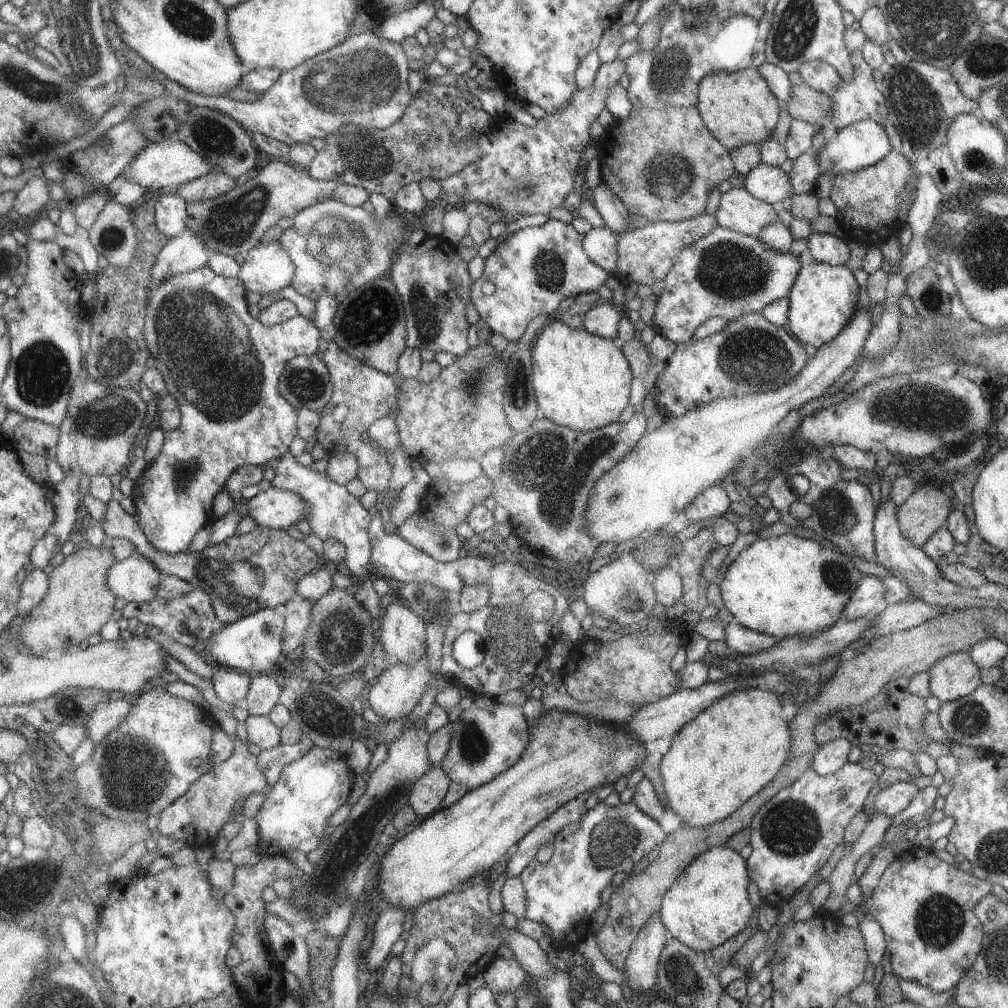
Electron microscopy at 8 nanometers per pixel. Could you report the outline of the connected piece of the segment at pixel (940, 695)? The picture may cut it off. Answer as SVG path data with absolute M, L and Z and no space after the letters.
M961 651L947 655L928 668L931 695L941 704L962 699L983 684L980 672L970 654Z

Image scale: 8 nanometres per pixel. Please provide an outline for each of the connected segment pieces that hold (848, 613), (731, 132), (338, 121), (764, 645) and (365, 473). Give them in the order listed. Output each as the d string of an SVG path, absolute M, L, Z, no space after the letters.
M863 577L850 592L850 598L842 606L842 615L839 618L857 620L880 609L884 592L886 588L878 578Z
M758 67L706 76L698 86L696 108L707 131L730 151L735 172L746 176L761 163L759 144L771 139L781 108L767 81L758 73Z
M374 30L365 34L352 35L326 53L306 60L294 70L284 72L278 83L266 92L257 102L240 102L229 96L202 96L190 92L186 86L172 80L166 80L170 97L186 100L192 105L214 108L228 114L238 124L246 128L251 135L266 134L271 138L286 142L290 147L297 143L311 143L314 138L326 139L334 135L343 126L362 126L365 128L386 129L401 120L414 101L414 92L410 90L411 59L402 43L387 40Z
M734 622L724 626L726 631L725 644L738 655L754 655L756 652L766 652L774 644L780 642L780 638L769 636L742 626Z
M336 340L330 342L328 350L325 352L323 360L326 365L329 366L331 376L335 385L335 394L333 400L330 402L329 407L324 408L321 413L322 421L319 428L316 439L317 443L323 448L329 457L337 456L338 454L352 454L358 458L358 477L364 482L369 491L376 492L378 494L378 504L385 506L391 514L396 510L396 506L402 502L402 499L406 499L404 495L404 489L392 490L392 482L394 482L394 463L391 454L382 453L372 441L368 440L368 433L370 428L373 428L380 420L386 418L397 419L400 413L400 406L398 406L401 394L401 379L399 375L386 374L380 370L376 370L364 364L360 360L351 356L345 349L342 349Z

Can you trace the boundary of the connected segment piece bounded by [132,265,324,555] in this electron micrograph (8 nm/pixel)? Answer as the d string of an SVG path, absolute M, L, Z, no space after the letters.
M207 265L194 271L180 272L180 274L166 278L164 284L160 284L158 288L151 291L149 307L146 308L146 340L149 342L151 352L156 359L157 368L160 368L165 375L168 393L179 401L183 413L183 424L178 430L166 433L165 445L161 454L147 466L141 478L135 480L132 497L137 507L140 526L146 532L148 540L159 550L169 554L176 555L187 551L190 544L194 542L194 538L198 536L198 532L202 532L204 528L206 529L216 520L214 498L226 489L234 472L238 472L247 465L269 466L275 464L285 455L289 455L290 446L294 444L296 436L299 436L300 411L282 394L281 380L284 378L286 368L289 367L290 360L301 355L316 355L316 352L320 351L320 338L324 333L312 319L309 320L309 318L304 318L301 315L280 325L267 326L263 324L258 318L254 318L250 314L250 304L248 304L248 296L246 296L248 292L246 291L246 286L239 277L229 278L217 274Z

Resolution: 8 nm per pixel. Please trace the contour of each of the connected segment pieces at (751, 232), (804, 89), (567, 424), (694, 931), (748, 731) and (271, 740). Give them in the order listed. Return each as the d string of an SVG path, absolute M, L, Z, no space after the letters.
M746 188L721 194L715 218L720 227L747 236L759 236L768 224L779 219L772 205L757 200Z
M802 83L790 88L790 98L786 100L784 110L794 120L818 124L823 126L823 129L831 131L831 125L829 124L832 115L831 107L832 103L828 95L813 90L805 83Z
M550 319L539 333L531 352L531 387L538 406L537 419L550 420L574 432L590 432L617 422L629 405L631 383L635 377L621 348L614 345L613 340L594 336L583 329L572 329Z
M722 845L710 848L686 866L664 894L657 914L680 944L698 952L713 950L748 926L755 909L747 892L749 883L746 860L740 853Z
M754 686L716 700L682 726L672 748L660 760L668 806L690 828L720 822L756 795L790 755L790 728L781 716L779 696Z
M250 715L243 731L246 738L263 751L282 745L282 729L269 715Z

